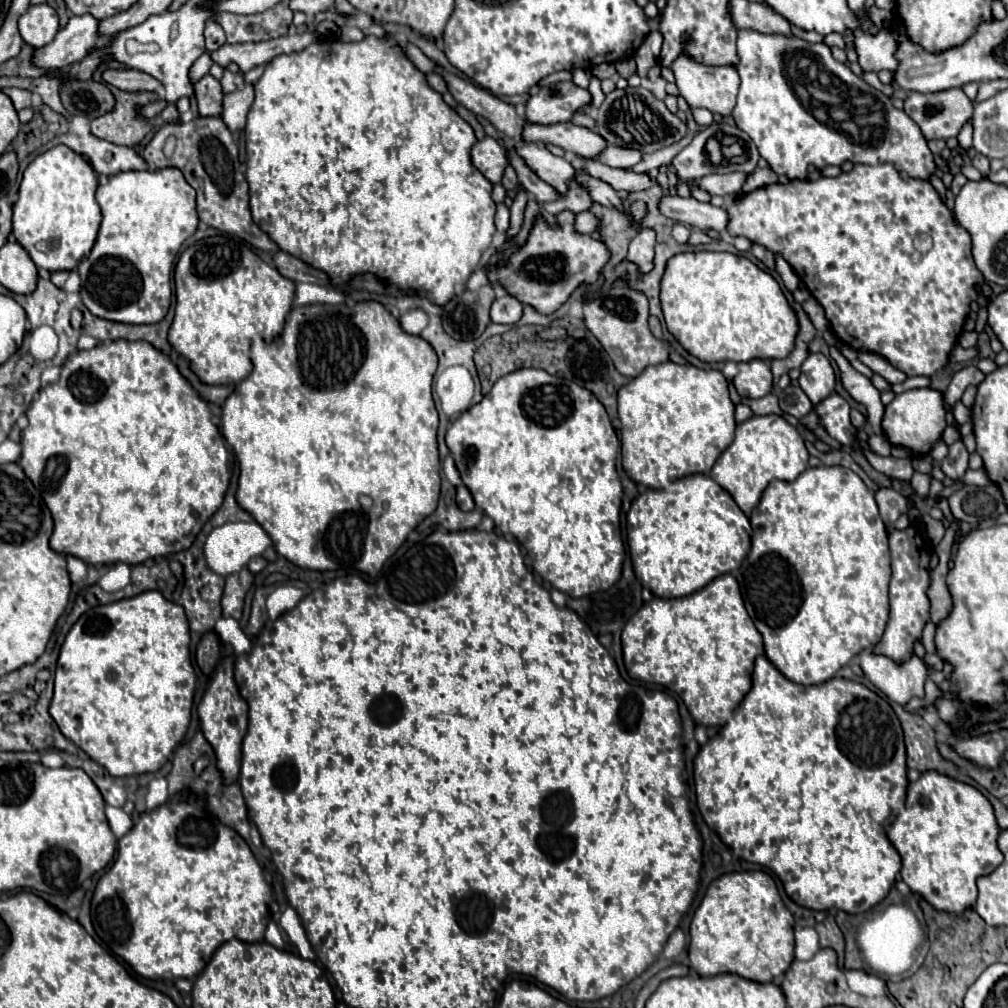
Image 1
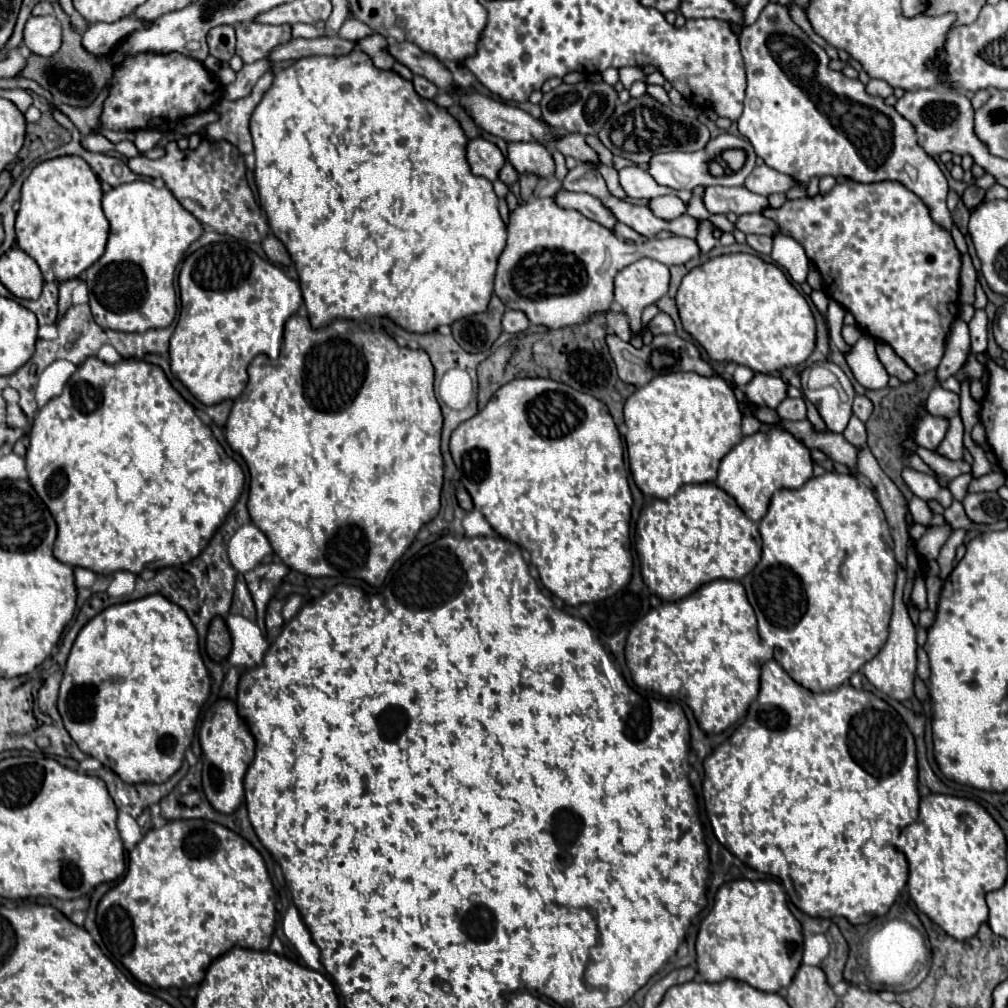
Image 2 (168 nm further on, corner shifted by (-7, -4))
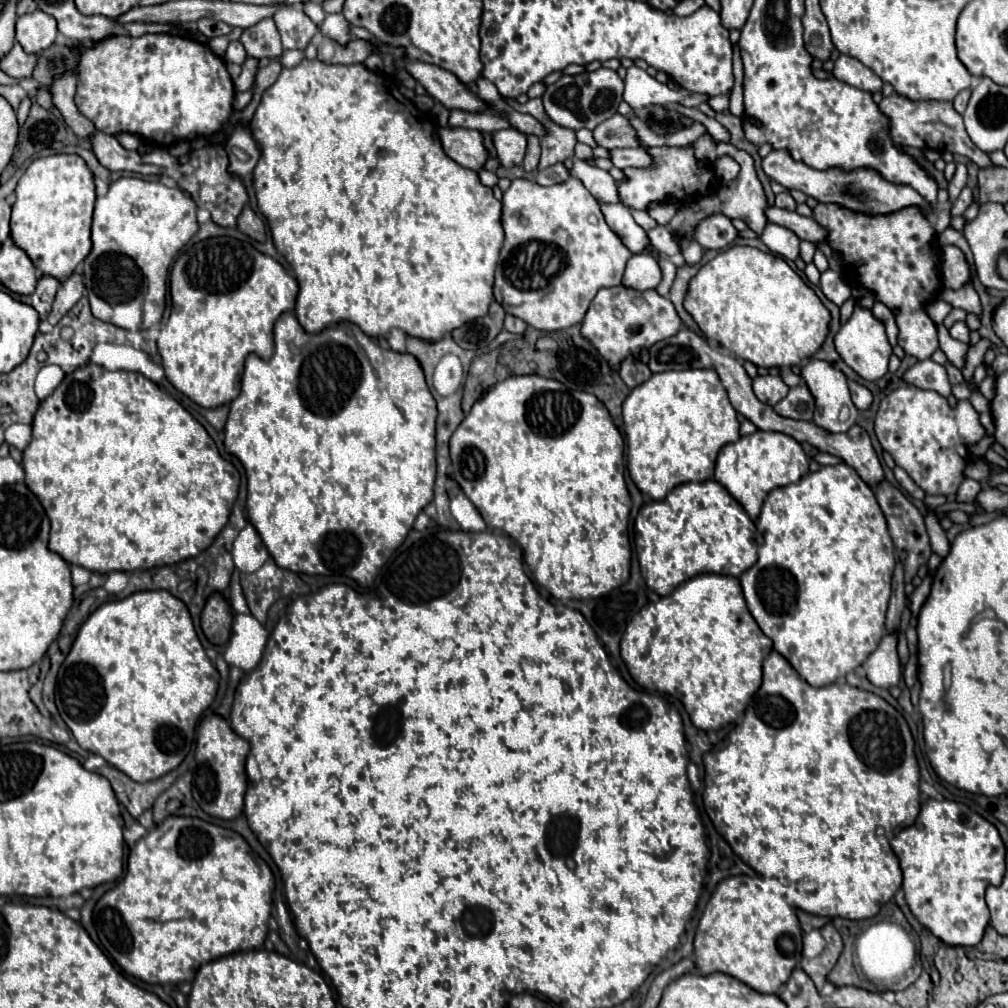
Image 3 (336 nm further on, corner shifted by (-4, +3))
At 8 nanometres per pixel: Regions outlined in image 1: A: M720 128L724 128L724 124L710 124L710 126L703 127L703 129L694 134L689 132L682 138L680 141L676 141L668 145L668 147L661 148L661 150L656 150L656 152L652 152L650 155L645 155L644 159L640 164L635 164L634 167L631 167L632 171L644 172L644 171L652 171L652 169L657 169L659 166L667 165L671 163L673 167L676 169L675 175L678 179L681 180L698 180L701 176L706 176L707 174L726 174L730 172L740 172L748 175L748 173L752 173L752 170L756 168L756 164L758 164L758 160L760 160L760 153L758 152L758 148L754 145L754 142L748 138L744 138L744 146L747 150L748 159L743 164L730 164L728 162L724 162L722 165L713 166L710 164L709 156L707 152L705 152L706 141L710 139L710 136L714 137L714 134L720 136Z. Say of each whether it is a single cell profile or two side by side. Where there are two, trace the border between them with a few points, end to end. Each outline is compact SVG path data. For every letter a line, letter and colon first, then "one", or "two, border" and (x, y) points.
A: two, border (695, 134), (683, 148), (671, 162)

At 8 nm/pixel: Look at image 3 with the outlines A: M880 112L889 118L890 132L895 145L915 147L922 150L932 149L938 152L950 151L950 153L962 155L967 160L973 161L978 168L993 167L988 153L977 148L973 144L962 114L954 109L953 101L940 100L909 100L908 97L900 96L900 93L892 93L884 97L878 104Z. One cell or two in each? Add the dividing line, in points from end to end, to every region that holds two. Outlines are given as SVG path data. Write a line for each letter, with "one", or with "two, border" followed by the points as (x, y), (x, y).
A: one

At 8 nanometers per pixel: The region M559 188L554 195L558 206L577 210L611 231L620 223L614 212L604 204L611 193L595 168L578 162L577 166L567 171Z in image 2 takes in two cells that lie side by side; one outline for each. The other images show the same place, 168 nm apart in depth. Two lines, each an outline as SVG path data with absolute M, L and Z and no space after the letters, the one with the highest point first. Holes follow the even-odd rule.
M578 162L577 166L567 171L559 188L568 192L591 194L600 200L605 200L611 195L603 176L584 162Z
M558 190L554 195L557 205L566 209L574 209L589 220L598 222L601 226L609 230L620 223L620 220L615 218L614 212L607 208L604 204L605 200L600 200L599 197L591 196L587 193L568 192L566 190Z

